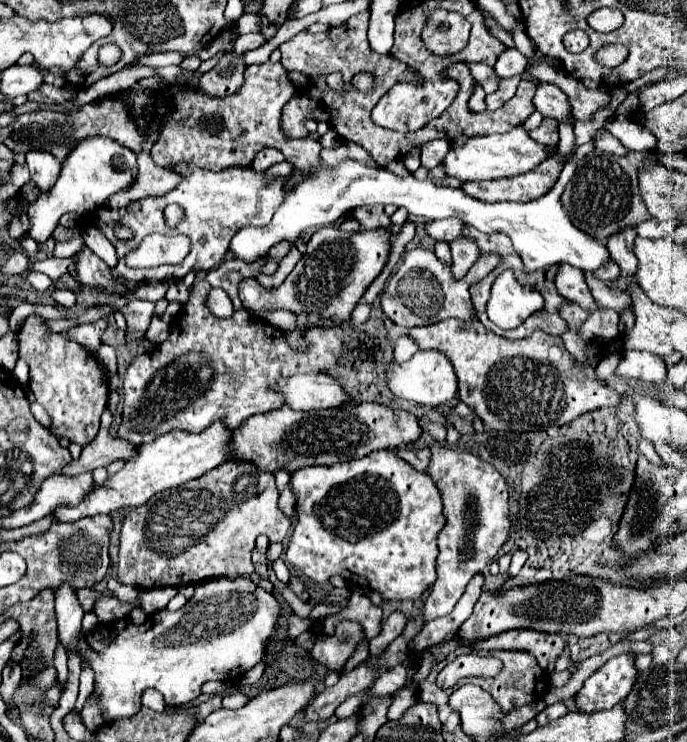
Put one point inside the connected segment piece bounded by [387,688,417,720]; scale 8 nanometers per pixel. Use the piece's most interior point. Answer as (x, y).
(403, 699)

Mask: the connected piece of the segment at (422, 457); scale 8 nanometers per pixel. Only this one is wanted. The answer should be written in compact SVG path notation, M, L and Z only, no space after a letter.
M397 448L395 452L397 452L397 456L401 456L405 462L409 462L415 470L427 472L427 466L429 466L429 448L421 448L421 450Z

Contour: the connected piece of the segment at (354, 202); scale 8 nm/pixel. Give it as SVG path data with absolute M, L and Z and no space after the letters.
M591 138L587 144L583 144L583 146L579 146L579 148L575 150L573 158L565 164L565 168L563 168L563 172L559 174L559 180L555 182L555 188L553 188L551 192L547 192L545 196L541 196L541 198L537 198L537 200L525 202L525 204L521 204L521 202L495 202L495 204L475 202L477 198L469 198L461 188L437 186L437 184L433 184L429 178L423 180L423 182L415 180L413 176L399 178L399 176L389 174L389 172L385 172L385 170L373 170L373 168L367 168L367 166L363 166L363 164L359 164L359 162L347 160L347 162L343 162L339 168L319 168L319 170L315 170L315 172L313 172L309 178L305 178L291 194L287 194L285 202L281 204L281 208L277 210L277 214L273 216L273 220L271 220L269 226L265 226L265 228L241 228L241 230L233 236L229 250L231 250L231 254L233 254L235 258L241 258L243 262L255 262L255 260L263 258L263 256L267 254L267 250L269 250L273 244L277 244L279 240L289 240L291 244L297 246L297 236L299 236L301 232L307 232L307 230L319 228L319 226L327 226L327 224L335 222L341 214L351 212L351 210L357 208L357 206L363 206L363 204L383 204L383 206L395 204L395 206L405 206L409 214L413 214L413 216L423 216L423 218L427 218L427 220L437 220L437 218L451 218L451 216L455 216L455 218L461 218L465 224L469 224L469 226L473 226L473 228L477 228L477 230L481 230L481 232L489 232L489 234L491 234L491 232L503 232L503 234L507 234L507 236L513 240L515 252L517 252L517 254L521 256L521 260L523 260L525 274L533 274L533 272L537 272L537 270L549 268L549 266L559 264L559 262L569 262L571 266L581 268L581 270L597 270L601 264L605 264L605 262L609 260L609 252L607 252L605 244L601 244L601 242L597 242L595 238L587 236L585 232L577 230L577 228L569 222L569 216L565 214L565 208L561 206L561 194L563 194L563 190L565 190L569 178L573 176L573 170L577 170L577 162L579 162L585 154L589 154L591 150L593 150L593 138Z

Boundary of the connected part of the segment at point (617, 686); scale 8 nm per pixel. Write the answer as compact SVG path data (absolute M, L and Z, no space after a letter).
M635 652L619 654L595 670L575 694L575 704L581 712L605 710L625 700L637 680Z

